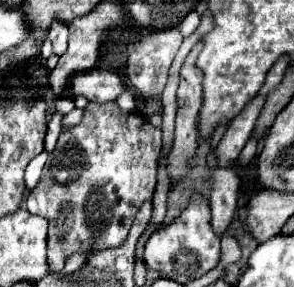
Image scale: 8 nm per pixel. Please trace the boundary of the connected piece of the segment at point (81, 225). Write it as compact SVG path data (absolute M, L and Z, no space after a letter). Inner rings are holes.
M108 101L106 105L88 103L88 111L84 113L82 121L74 127L62 129L56 149L48 155L48 163L44 165L44 173L40 183L28 193L28 211L42 215L50 221L48 227L48 265L54 271L60 271L64 267L66 257L74 251L92 249L100 251L106 247L120 245L128 229L142 207L144 201L150 201L156 191L156 167L158 157L162 149L162 129L156 129L150 125L150 121L140 113L124 113L114 101ZM68 201L72 205L72 213L66 217L66 221L60 219L58 211L60 205Z

